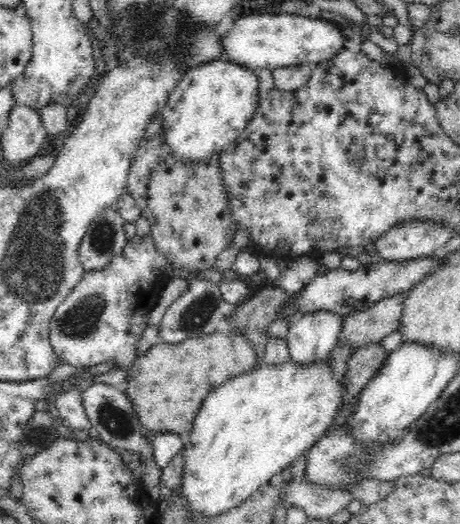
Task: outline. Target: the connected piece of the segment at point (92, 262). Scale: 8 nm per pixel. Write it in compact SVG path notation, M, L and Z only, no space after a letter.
M112 207L107 208L87 229L78 257L86 271L107 266L128 242L125 237L125 220Z

